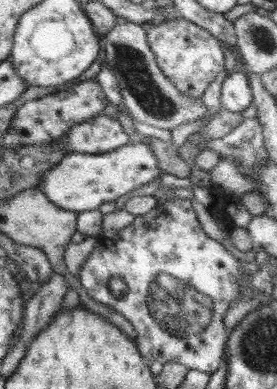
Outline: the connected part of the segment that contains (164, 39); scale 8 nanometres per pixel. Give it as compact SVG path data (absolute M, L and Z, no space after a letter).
M182 17L166 20L157 25L146 24L144 29L147 42L155 54L155 62L161 68L161 72L173 82L173 87L187 98L201 100L207 86L215 80L219 72L225 70L225 57L217 38Z

